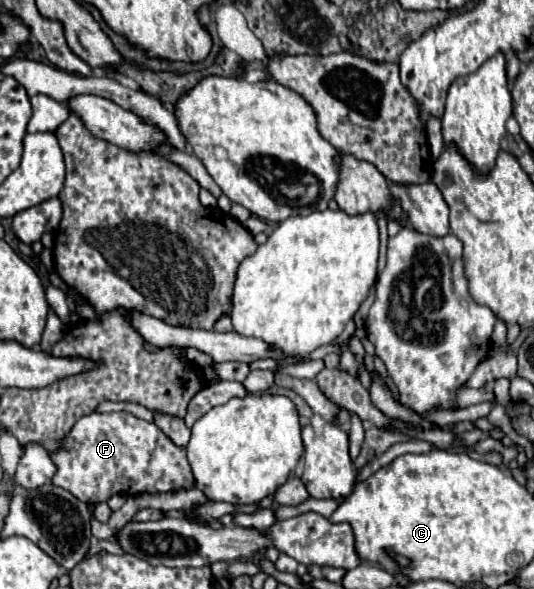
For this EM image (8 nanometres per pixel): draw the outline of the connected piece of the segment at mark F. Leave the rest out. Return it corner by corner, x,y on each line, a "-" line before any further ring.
94,411
82,417
62,441
60,451
52,453
52,461
58,467
52,483
94,505
108,501
112,495
166,493
194,487
184,447
174,445
154,423
126,411

